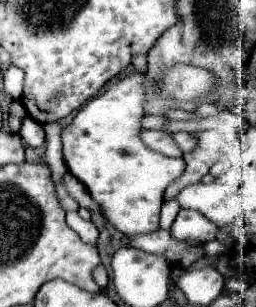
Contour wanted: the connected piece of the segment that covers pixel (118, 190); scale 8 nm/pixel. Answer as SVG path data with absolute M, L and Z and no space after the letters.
M135 72L125 78L121 78L115 86L111 86L101 96L89 100L81 110L77 110L75 118L69 126L63 128L61 140L63 140L63 158L69 168L69 172L87 188L93 202L101 208L103 216L123 234L145 234L153 232L159 226L159 210L163 204L163 192L165 188L175 182L185 170L185 162L181 158L169 158L165 154L159 154L143 144L139 134L143 132L141 120L145 116L143 104L147 102L145 92L147 72Z

